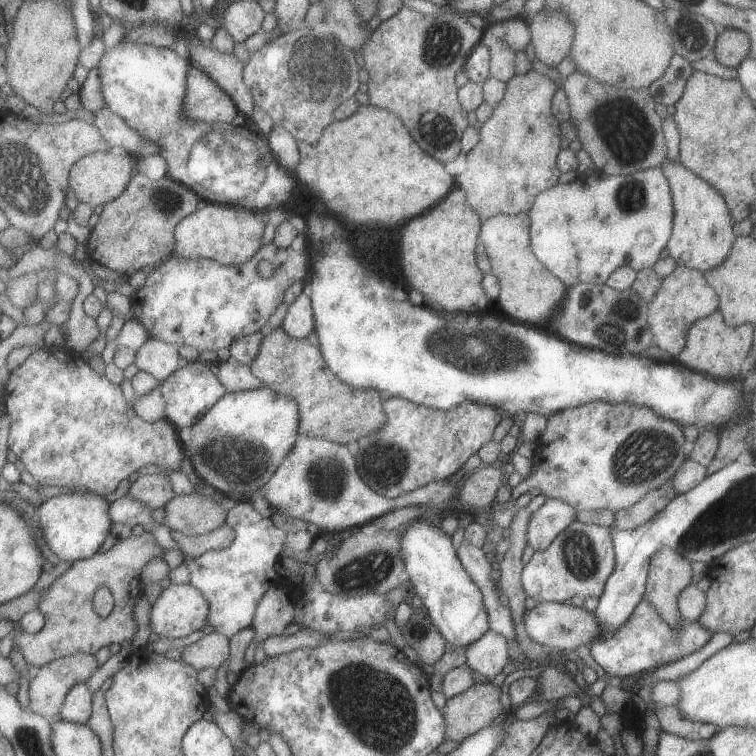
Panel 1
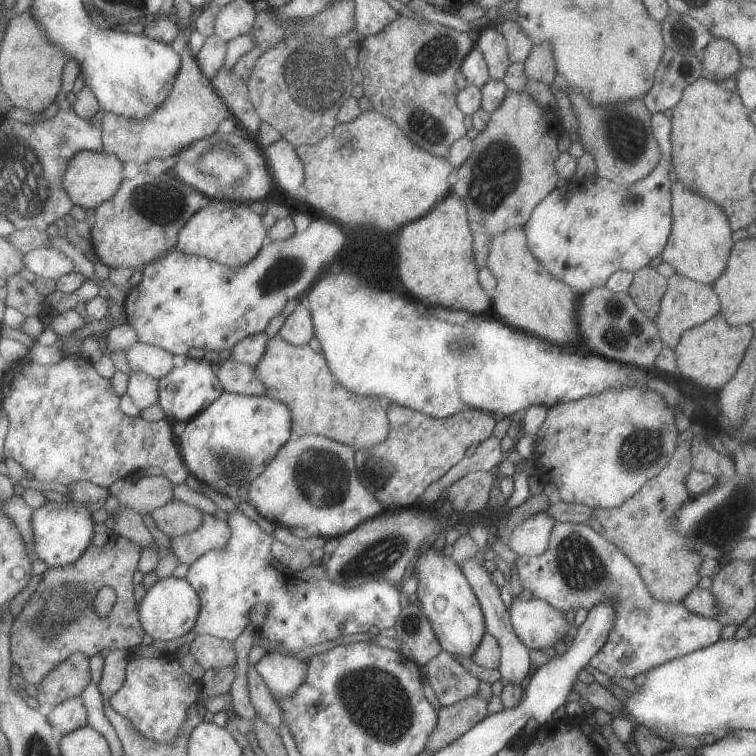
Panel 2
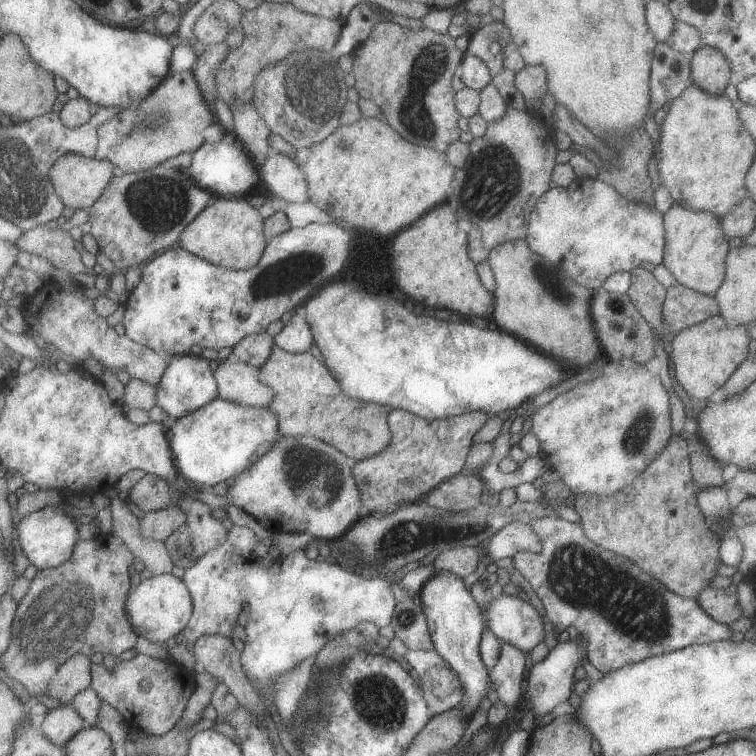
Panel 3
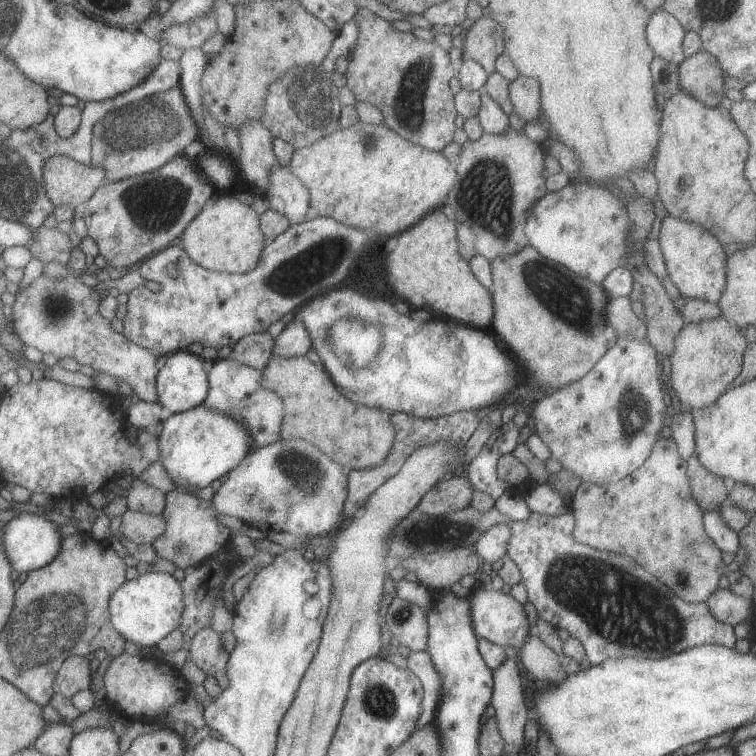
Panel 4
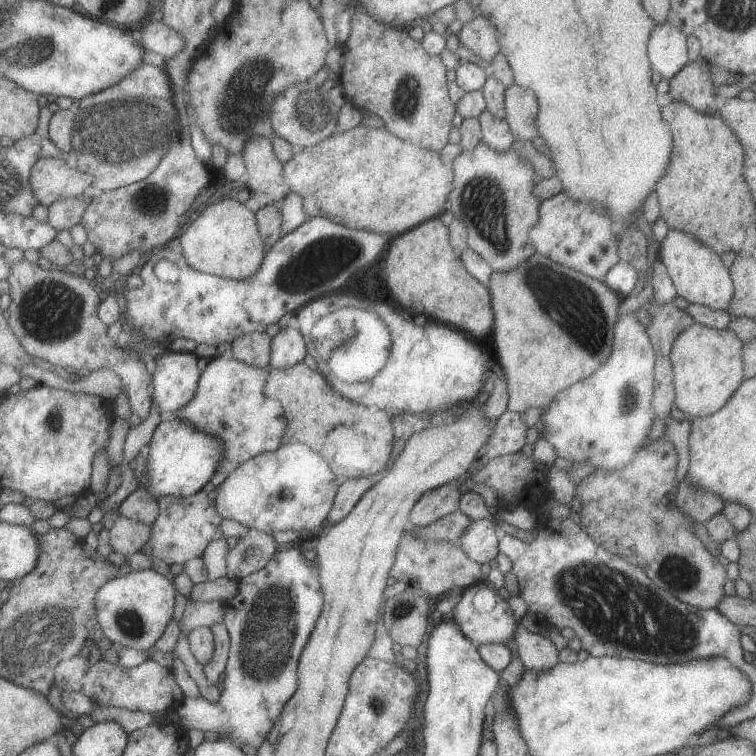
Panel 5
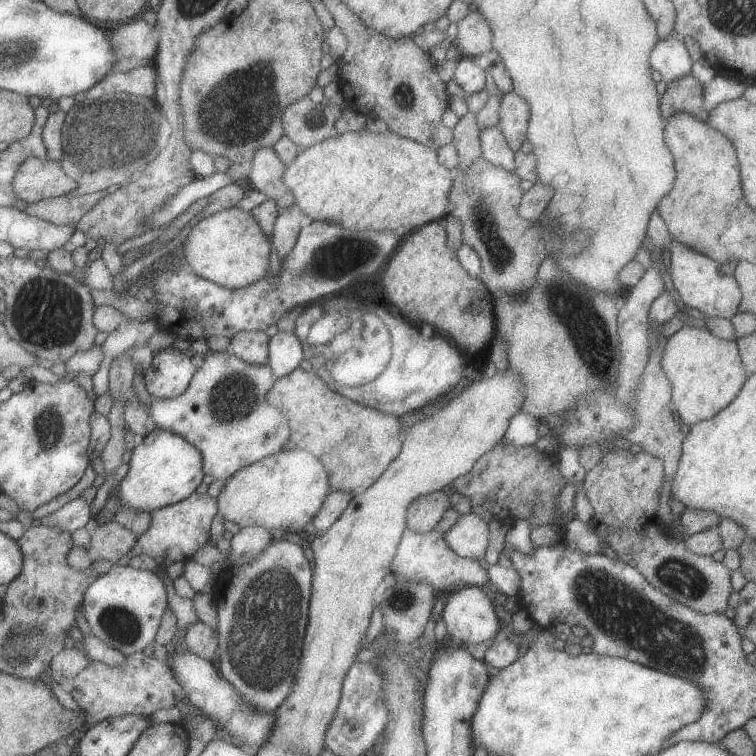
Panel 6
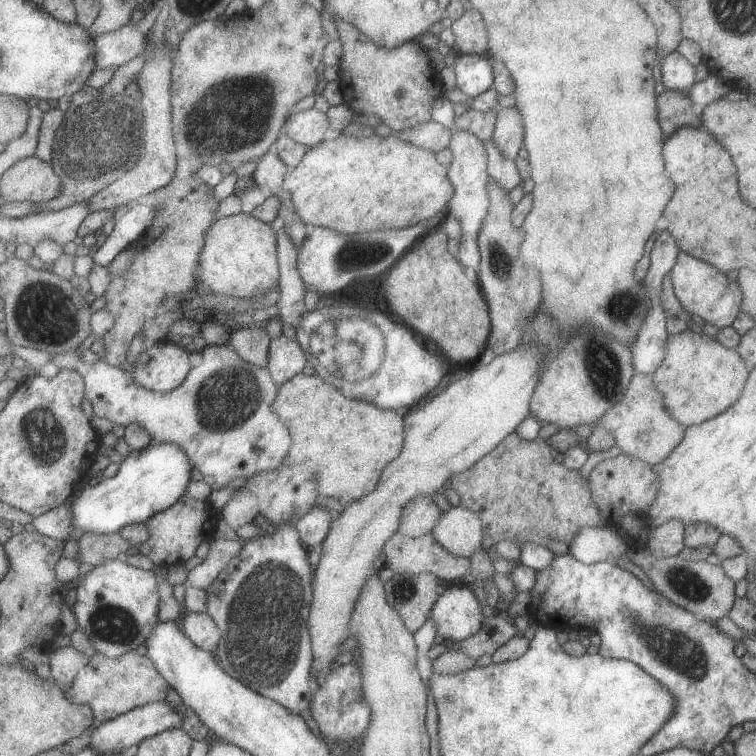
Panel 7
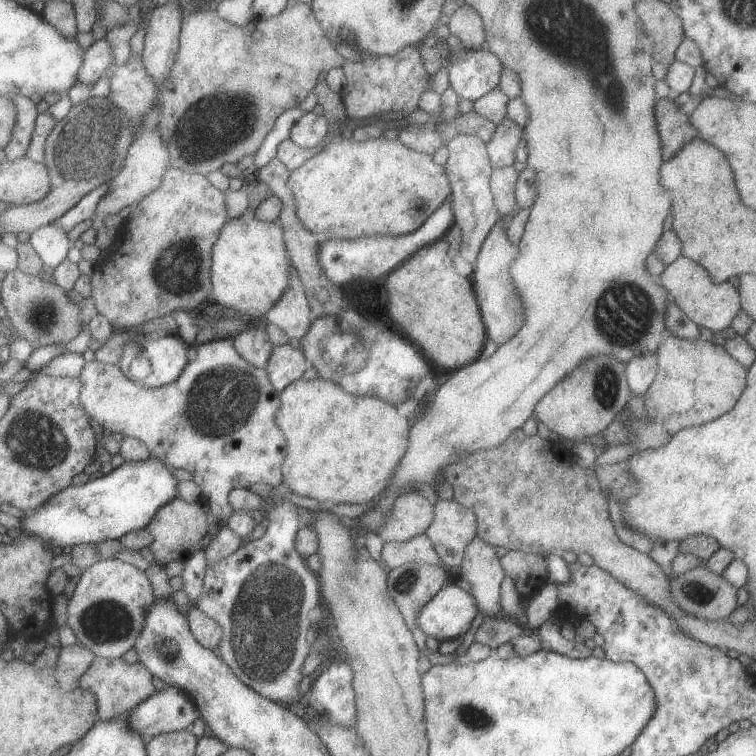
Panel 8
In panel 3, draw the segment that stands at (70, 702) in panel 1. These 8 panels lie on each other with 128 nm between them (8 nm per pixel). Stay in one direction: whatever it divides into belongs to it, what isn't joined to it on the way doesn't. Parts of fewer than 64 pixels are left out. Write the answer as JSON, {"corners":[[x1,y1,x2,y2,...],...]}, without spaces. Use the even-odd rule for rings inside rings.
{"corners":[[73,703,59,705,48,711,42,722,44,733,57,745,65,747,67,742,85,729,85,721]]}

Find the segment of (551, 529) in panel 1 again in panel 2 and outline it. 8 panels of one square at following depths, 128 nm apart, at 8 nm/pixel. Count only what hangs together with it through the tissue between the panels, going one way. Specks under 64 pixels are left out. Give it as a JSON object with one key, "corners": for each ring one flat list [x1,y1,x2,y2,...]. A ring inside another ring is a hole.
{"corners":[[547,511,535,513,508,536,508,548,517,556,539,556,548,547,552,526,557,522]]}

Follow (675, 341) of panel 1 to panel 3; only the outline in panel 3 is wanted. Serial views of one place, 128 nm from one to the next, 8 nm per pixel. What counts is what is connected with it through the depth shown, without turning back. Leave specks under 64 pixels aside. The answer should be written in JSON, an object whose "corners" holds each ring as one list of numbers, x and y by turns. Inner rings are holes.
{"corners":[[677,282,666,288,662,304,662,322,667,324,673,336,682,328,699,324,718,312,714,295,700,293]]}

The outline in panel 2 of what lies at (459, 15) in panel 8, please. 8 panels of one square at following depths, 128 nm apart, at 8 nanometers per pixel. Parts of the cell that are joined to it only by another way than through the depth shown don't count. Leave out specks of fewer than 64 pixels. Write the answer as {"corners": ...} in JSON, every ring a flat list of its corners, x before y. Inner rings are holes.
{"corners":[[493,27,483,28,479,32,474,48,481,51,490,78,501,81,510,63,503,35]]}

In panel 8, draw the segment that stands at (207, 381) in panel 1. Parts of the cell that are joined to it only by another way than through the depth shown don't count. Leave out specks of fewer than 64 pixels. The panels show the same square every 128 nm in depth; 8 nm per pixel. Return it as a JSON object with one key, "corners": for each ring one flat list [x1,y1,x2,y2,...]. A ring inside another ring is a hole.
{"corners":[[143,330,124,346,119,366,132,381,143,387,167,387,168,384,176,383,189,366,189,347,178,334,155,335,151,331]]}

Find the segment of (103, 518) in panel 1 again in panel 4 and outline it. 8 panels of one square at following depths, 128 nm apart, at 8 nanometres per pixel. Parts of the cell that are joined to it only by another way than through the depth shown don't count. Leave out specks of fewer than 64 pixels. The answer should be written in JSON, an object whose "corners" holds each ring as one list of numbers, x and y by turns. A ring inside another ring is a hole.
{"corners":[[39,514,17,515,16,518,9,521,5,528,5,550,11,560,13,570,27,574,40,570,53,563,53,560,61,554,63,548,63,534,61,528,51,522,47,516]]}

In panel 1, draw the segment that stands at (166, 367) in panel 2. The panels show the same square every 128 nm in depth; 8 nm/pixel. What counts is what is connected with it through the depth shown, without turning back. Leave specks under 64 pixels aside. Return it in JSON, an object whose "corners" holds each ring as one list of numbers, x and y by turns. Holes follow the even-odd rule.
{"corners":[[150,338,139,350,136,365,141,371,147,371,160,383,165,382,176,370,179,370,179,348,169,341]]}

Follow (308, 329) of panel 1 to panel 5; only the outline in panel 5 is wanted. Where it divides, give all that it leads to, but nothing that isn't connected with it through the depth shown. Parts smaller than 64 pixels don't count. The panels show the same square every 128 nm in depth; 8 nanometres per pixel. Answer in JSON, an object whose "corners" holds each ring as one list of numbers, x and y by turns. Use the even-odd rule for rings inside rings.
{"corners":[[285,327,272,337,272,364,275,369,284,369,307,358,308,342,299,328]]}

